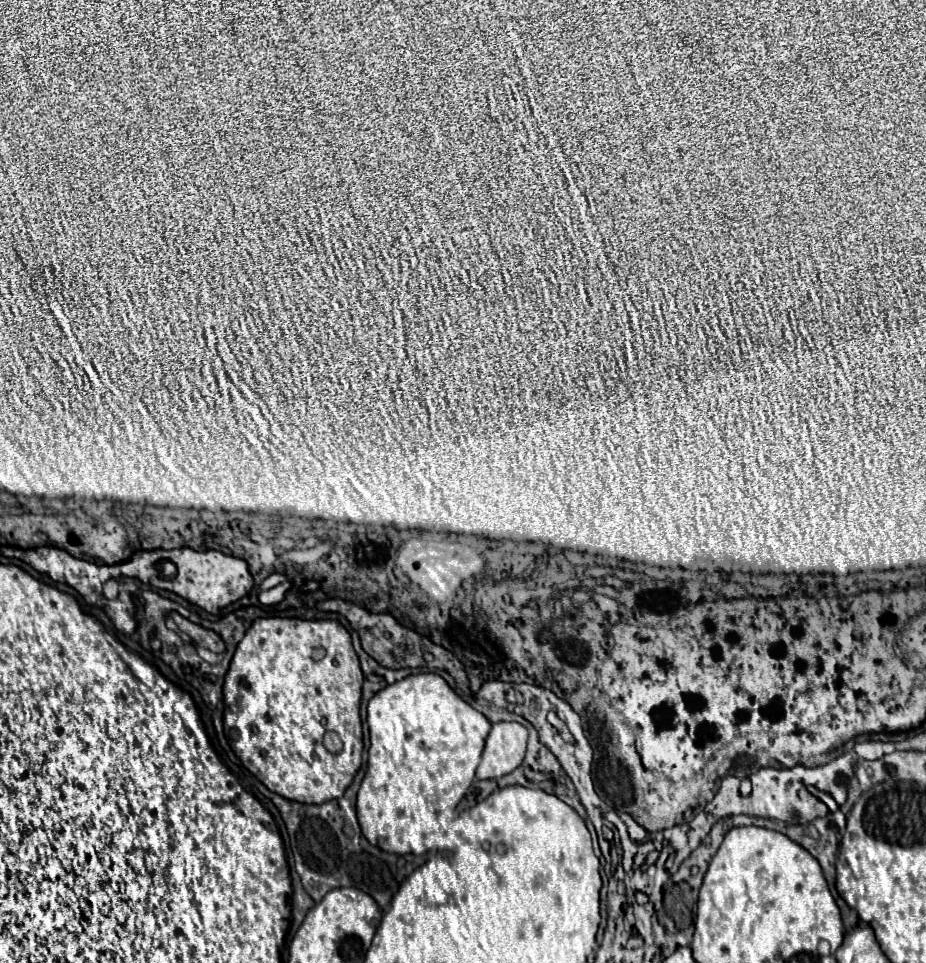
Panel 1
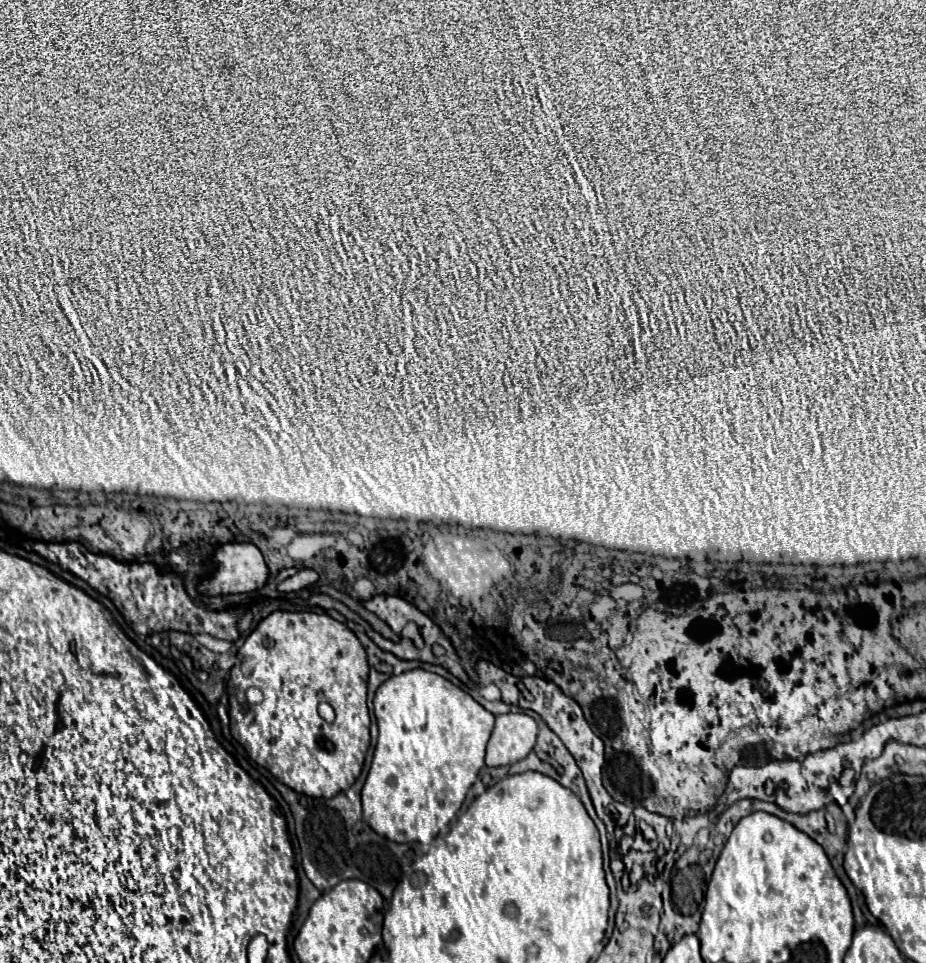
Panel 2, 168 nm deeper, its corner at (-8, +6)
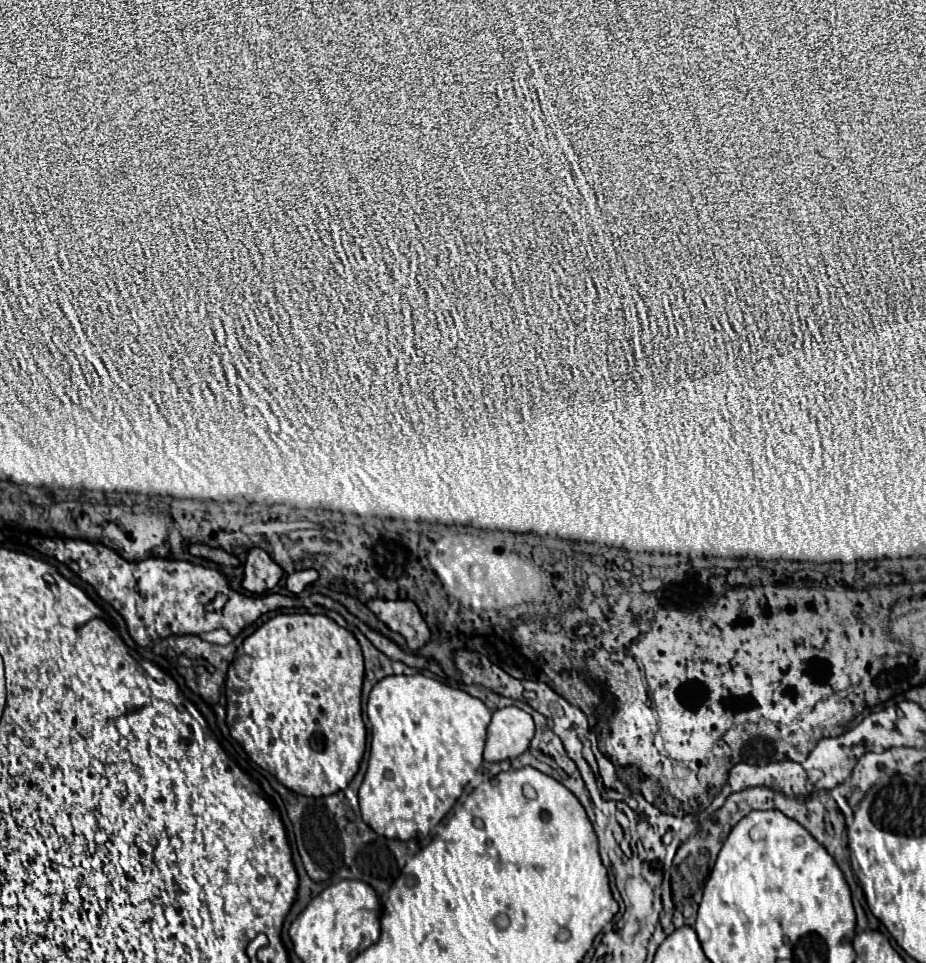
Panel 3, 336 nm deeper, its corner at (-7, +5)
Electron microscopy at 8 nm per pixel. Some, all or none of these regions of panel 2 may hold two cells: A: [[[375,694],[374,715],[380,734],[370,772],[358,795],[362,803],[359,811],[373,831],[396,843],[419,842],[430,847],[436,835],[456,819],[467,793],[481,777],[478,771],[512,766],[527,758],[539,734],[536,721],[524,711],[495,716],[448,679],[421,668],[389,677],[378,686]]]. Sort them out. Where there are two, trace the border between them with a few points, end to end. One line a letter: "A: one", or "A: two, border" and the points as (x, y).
A: two, border (495, 716), (494, 725), (484, 749), (484, 765), (486, 767)

